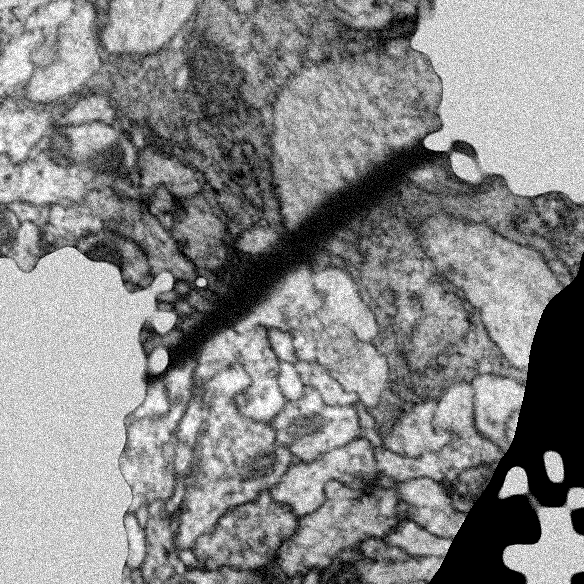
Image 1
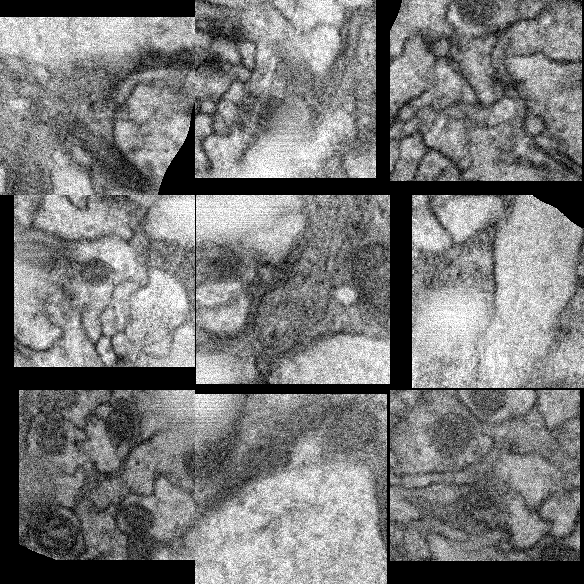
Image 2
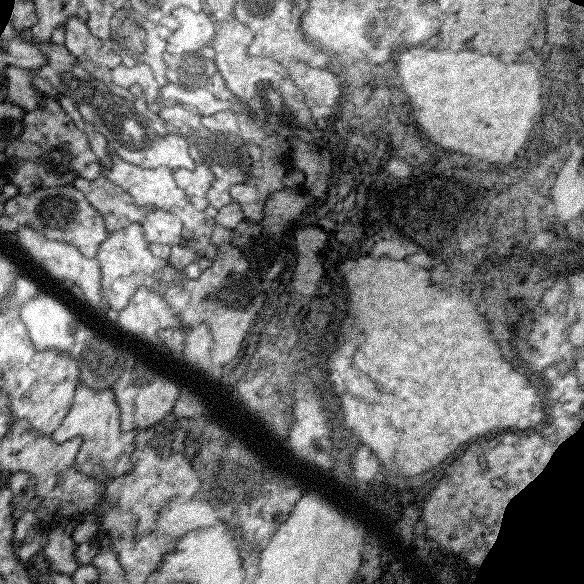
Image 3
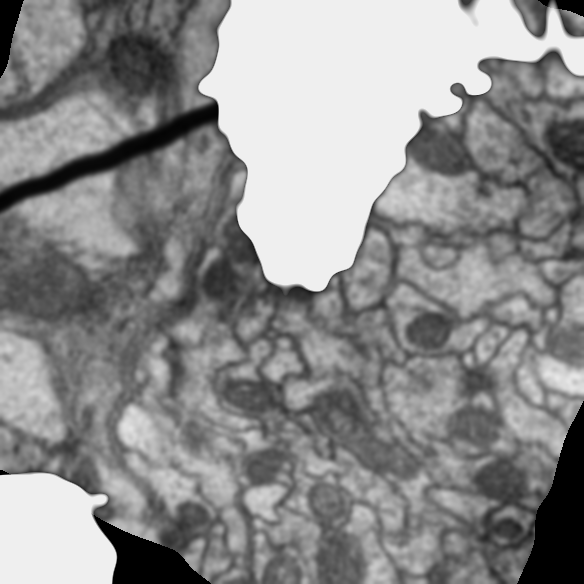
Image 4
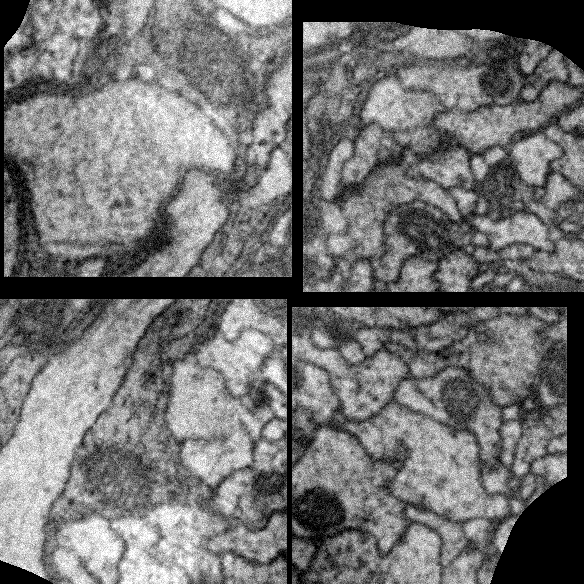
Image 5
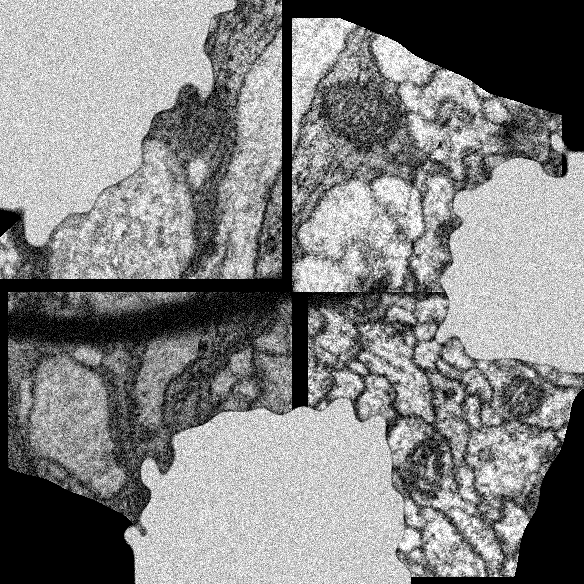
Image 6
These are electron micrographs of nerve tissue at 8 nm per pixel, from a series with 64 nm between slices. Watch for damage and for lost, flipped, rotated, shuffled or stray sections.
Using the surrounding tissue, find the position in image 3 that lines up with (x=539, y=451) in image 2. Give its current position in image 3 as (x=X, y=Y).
(x=140, y=204)

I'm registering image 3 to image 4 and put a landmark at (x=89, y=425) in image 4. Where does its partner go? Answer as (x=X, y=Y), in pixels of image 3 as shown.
(x=371, y=80)

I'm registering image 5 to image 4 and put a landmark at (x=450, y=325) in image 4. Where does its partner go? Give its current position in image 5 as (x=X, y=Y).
(x=468, y=417)

